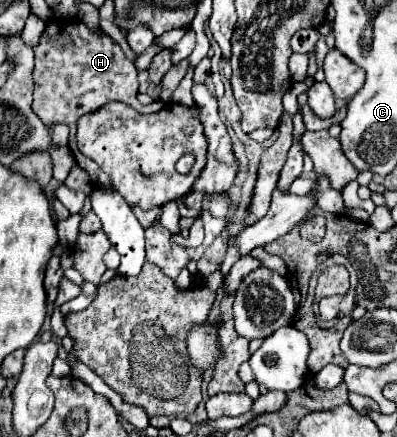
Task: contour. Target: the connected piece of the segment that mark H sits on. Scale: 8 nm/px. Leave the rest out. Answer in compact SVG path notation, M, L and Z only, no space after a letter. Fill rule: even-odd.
M52 19L46 31L40 37L40 45L34 49L34 113L42 119L44 125L52 127L64 123L70 127L70 149L74 153L76 163L90 175L94 187L112 189L110 177L84 153L80 153L76 143L76 123L82 115L98 111L102 105L110 101L122 101L134 105L138 113L152 113L164 107L162 101L154 101L152 105L140 105L138 95L138 69L136 65L124 57L120 45L108 35L98 37L90 29L86 29L76 19Z

